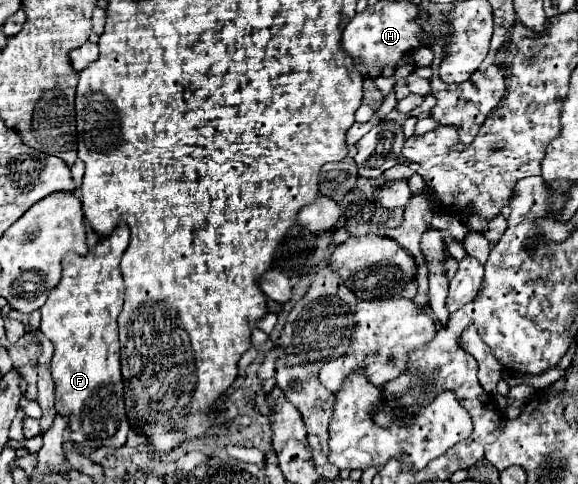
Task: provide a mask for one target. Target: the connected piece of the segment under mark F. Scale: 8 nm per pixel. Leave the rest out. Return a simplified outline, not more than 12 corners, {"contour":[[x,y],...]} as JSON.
{"contour":[[129,227],[63,257],[41,307],[55,409],[77,445],[119,449],[117,317]]}

